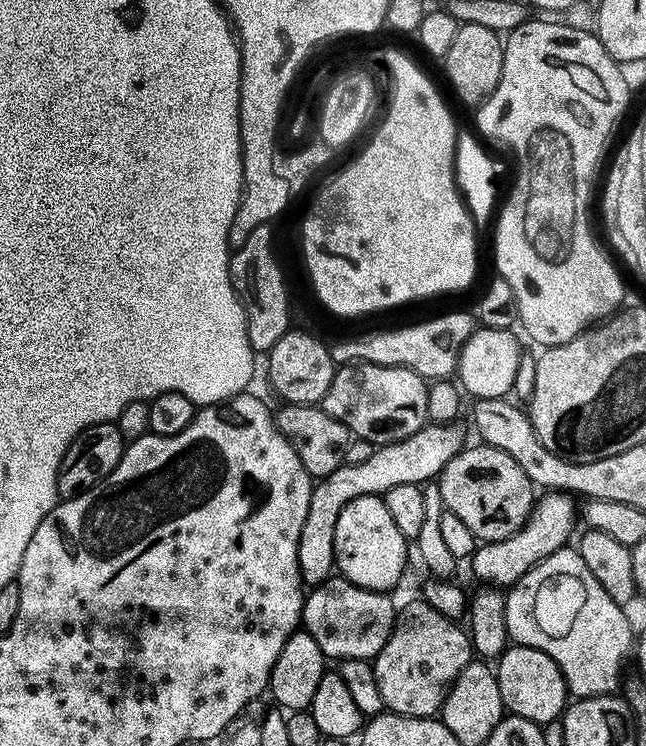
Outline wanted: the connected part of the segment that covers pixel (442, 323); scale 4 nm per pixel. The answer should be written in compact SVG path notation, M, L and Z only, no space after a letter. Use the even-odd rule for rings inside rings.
M448 312L445 316L436 316L433 320L420 320L417 324L408 324L405 328L388 328L385 332L376 332L373 336L360 336L357 340L347 338L331 345L333 361L341 364L381 364L409 368L424 377L425 381L447 380L455 373L460 363L460 352L474 331L473 313Z

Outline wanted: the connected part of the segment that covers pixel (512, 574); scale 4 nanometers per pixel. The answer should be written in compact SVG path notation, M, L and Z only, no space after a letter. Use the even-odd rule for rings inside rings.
M545 491L544 496L532 505L528 520L510 538L484 542L473 554L470 567L478 579L488 586L511 586L518 583L538 562L550 558L560 548L569 543L572 527L578 524L578 504L569 493Z

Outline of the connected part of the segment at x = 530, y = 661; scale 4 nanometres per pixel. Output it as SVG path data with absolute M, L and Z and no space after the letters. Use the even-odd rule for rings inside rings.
M512 644L495 661L494 671L498 690L502 690L502 702L511 715L521 716L541 726L563 717L570 700L568 683L564 681L560 667L549 656L542 654L542 650Z

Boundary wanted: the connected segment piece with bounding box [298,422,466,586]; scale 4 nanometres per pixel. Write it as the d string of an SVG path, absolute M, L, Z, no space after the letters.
M429 422L418 429L410 438L399 440L393 444L379 445L366 462L341 464L334 474L321 476L312 485L310 506L306 510L306 522L302 522L302 534L298 534L298 566L300 578L305 585L315 586L329 579L336 568L334 554L334 530L338 522L338 514L354 498L363 496L383 497L390 486L421 486L435 481L440 471L465 447L464 432L452 424L435 424Z

